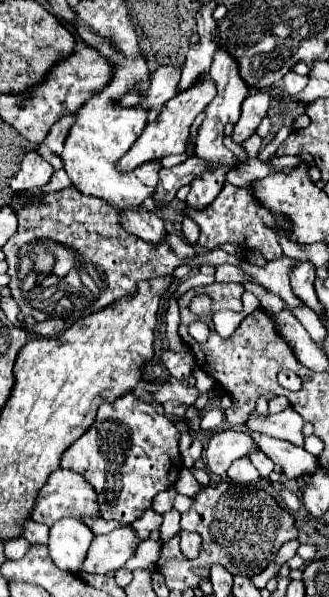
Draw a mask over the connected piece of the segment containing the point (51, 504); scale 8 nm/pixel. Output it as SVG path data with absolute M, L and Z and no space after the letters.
M57 469L37 493L31 519L51 527L63 517L81 515L99 517L99 505L93 487L81 475Z

